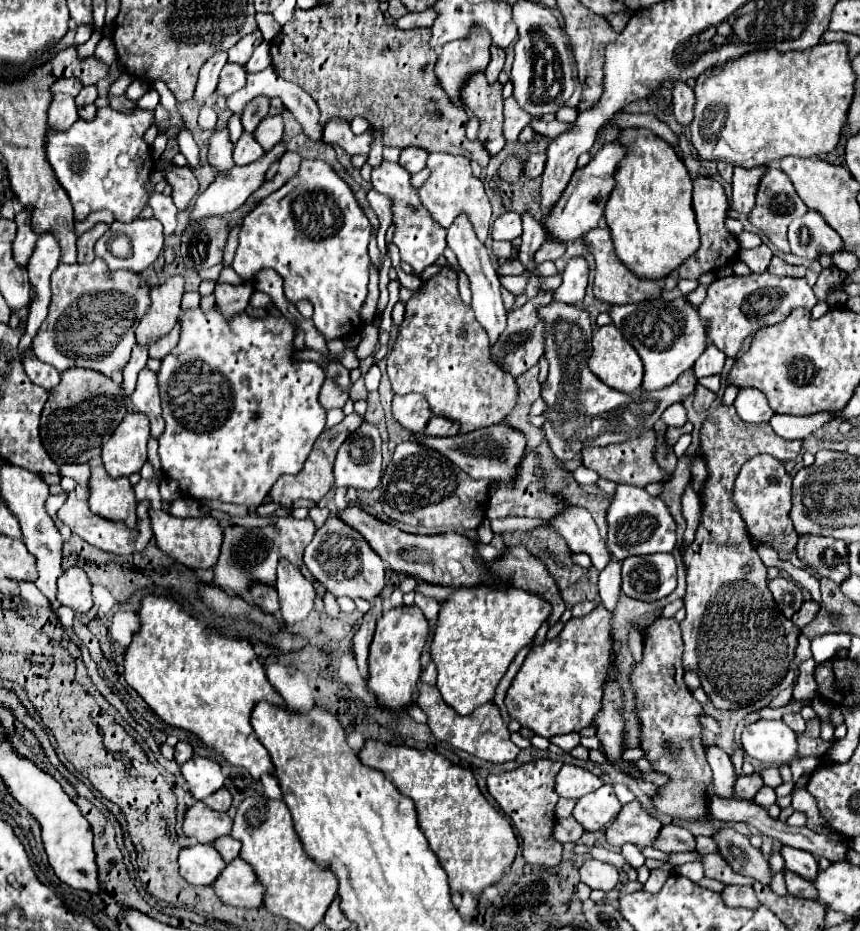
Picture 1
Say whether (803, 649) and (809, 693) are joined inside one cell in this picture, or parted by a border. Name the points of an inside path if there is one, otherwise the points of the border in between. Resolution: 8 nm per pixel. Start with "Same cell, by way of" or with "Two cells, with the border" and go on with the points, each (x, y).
Two cells, with the border (794, 689), (795, 685), (797, 685), (797, 677), (799, 677), (799, 663), (801, 663), (801, 661), (807, 661), (807, 659), (811, 659), (812, 657)

